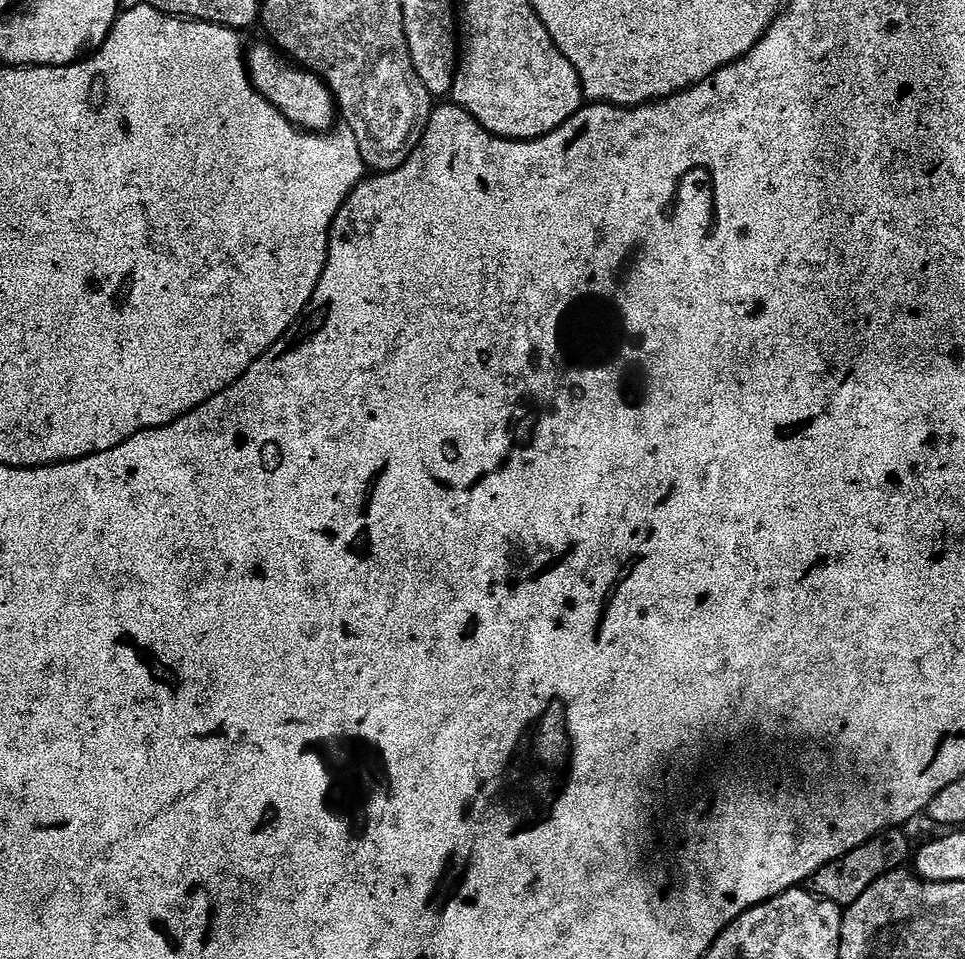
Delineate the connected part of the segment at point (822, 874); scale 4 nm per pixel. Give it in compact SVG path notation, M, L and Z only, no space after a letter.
M899 827L890 828L886 832L879 832L877 836L871 836L866 843L850 850L842 858L831 860L826 866L822 866L812 875L810 891L813 896L819 896L822 900L829 900L841 906L847 906L858 902L878 878L886 874L903 869L904 864L910 860L910 848L908 852L908 836Z

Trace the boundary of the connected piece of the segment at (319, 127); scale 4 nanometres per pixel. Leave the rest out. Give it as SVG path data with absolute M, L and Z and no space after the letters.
M271 43L256 44L246 52L246 67L253 88L284 115L297 128L317 134L324 134L338 116L338 109L332 92L319 76L313 75L295 63L282 58Z

